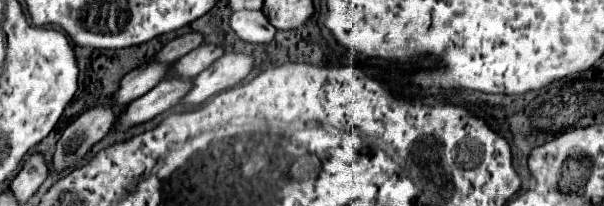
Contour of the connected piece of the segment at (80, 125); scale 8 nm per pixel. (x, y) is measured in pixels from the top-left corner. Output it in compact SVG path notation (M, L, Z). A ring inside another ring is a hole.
M102 106L90 108L80 114L56 142L56 152L52 156L54 170L62 172L68 168L76 168L86 152L106 136L106 132L114 124L114 118L116 114Z

